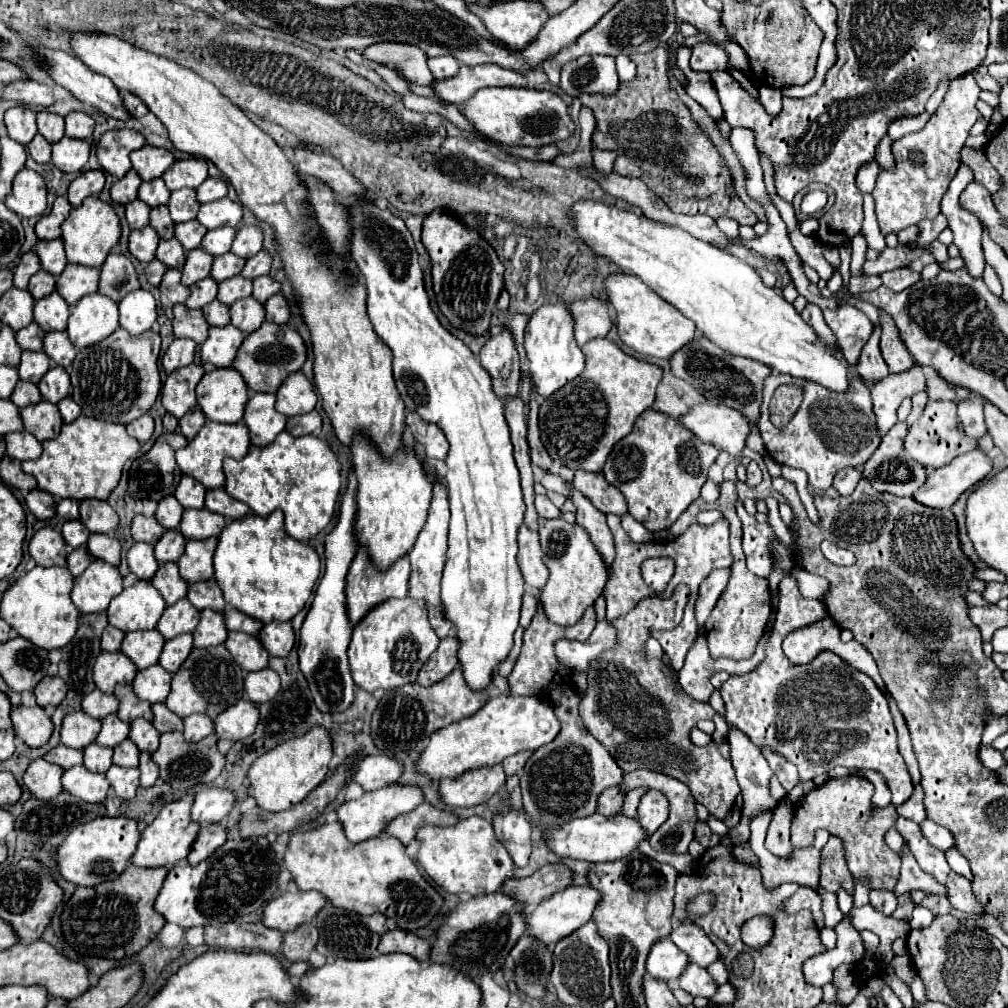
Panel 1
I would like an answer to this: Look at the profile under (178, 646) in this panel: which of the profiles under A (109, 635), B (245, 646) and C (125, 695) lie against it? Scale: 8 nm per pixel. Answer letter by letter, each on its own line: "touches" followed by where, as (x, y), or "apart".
A: apart
B: apart
C: apart

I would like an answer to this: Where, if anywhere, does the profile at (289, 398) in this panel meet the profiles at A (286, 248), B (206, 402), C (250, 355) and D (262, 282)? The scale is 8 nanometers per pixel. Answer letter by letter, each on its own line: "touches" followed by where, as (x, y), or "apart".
A: touches (315, 388)
B: apart
C: touches (284, 378)
D: apart

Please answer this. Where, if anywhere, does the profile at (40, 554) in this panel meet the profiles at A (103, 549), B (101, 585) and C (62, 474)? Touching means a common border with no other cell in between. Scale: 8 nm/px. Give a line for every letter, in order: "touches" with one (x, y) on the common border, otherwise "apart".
A: apart
B: apart
C: apart

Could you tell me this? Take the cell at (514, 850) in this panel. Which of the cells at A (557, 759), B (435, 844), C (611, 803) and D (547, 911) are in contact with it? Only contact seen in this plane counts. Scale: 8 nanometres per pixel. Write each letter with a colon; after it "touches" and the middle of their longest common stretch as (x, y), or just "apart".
A: touches (528, 818)
B: touches (496, 836)
C: apart
D: apart

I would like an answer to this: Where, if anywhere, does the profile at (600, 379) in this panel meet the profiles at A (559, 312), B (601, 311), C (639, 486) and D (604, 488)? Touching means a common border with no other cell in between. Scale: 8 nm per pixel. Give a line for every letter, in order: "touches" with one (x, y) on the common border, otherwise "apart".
A: touches (573, 379)
B: touches (593, 339)
C: touches (623, 437)
D: touches (588, 471)

